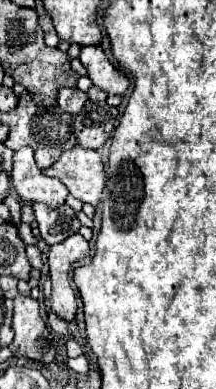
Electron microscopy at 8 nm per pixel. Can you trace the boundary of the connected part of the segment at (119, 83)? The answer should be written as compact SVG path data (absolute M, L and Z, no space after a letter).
M101 46L81 48L79 60L87 68L87 76L91 78L93 86L105 90L109 96L125 94L125 90L129 88L129 80L111 64L109 58L105 58Z

